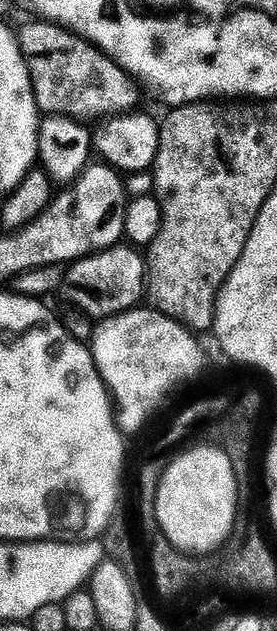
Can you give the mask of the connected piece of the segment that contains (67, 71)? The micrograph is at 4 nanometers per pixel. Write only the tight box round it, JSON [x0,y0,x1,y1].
[18,21,140,120]

